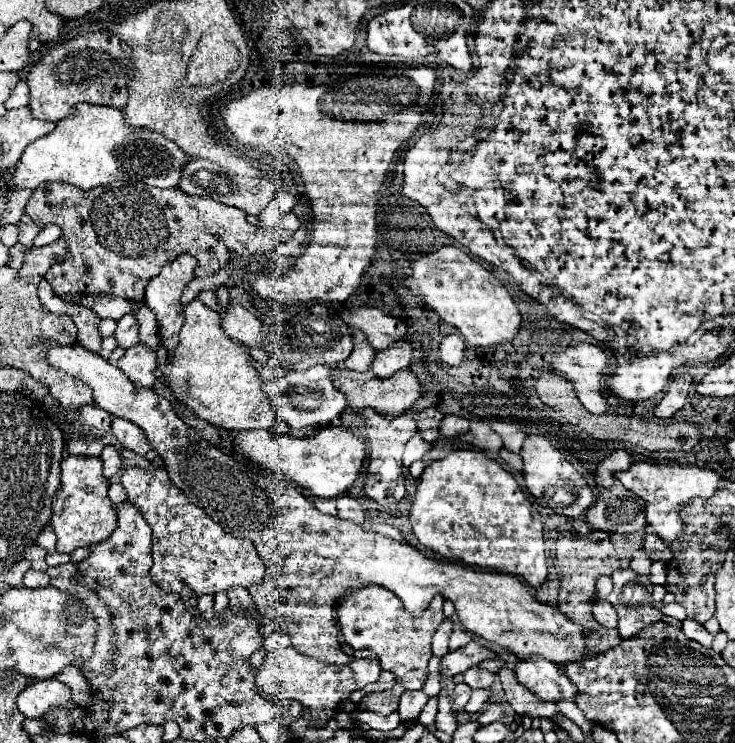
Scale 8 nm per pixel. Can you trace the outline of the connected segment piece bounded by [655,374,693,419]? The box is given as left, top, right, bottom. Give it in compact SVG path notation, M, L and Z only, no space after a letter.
M689 374L670 380L663 399L655 405L655 417L671 419L677 411L681 411L692 387L692 382L693 378Z

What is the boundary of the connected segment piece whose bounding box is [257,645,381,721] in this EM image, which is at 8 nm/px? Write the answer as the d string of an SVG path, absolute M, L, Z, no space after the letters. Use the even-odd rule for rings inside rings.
M293 645L285 649L275 649L265 655L263 665L257 673L257 685L277 701L299 701L311 713L311 719L327 721L337 715L337 703L349 699L349 693L375 683L381 675L381 665L377 659L353 659L347 665L325 663L321 659L299 653ZM261 677L261 683L259 683Z

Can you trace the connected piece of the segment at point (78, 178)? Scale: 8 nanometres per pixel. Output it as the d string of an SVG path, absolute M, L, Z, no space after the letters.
M79 105L73 117L61 119L45 137L35 139L21 155L13 173L13 183L19 189L35 191L41 183L63 181L77 185L79 189L93 189L109 185L111 181L143 181L145 185L159 189L173 189L179 185L183 167L189 163L189 155L181 147L159 133L131 127L125 123L125 115L115 107Z

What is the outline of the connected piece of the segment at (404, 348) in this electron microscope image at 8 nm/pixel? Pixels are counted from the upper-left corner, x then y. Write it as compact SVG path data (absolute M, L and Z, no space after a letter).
M397 341L391 345L391 349L379 351L377 361L373 361L373 373L377 377L391 377L393 373L401 369L409 369L413 361L413 347L407 341Z

